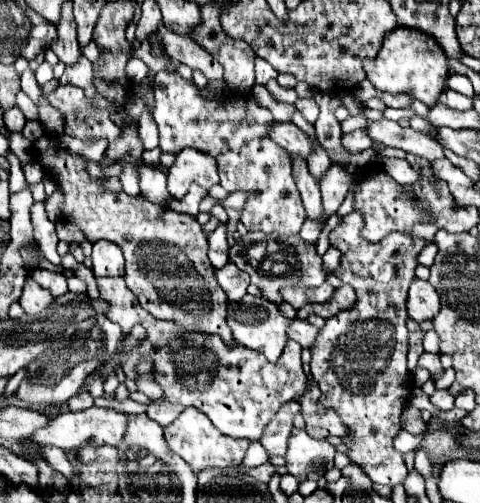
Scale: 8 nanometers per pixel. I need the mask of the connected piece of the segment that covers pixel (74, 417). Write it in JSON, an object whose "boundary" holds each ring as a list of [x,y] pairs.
{"boundary":[[[88,408],[88,410],[80,410],[80,412],[64,412],[58,414],[54,418],[50,418],[50,426],[46,426],[46,430],[38,430],[38,434],[34,434],[34,440],[38,444],[50,444],[50,446],[58,446],[64,452],[72,452],[80,446],[84,446],[90,438],[94,440],[94,446],[118,446],[126,434],[128,428],[128,420],[124,412],[116,412],[116,410],[108,410],[108,408]]]}

